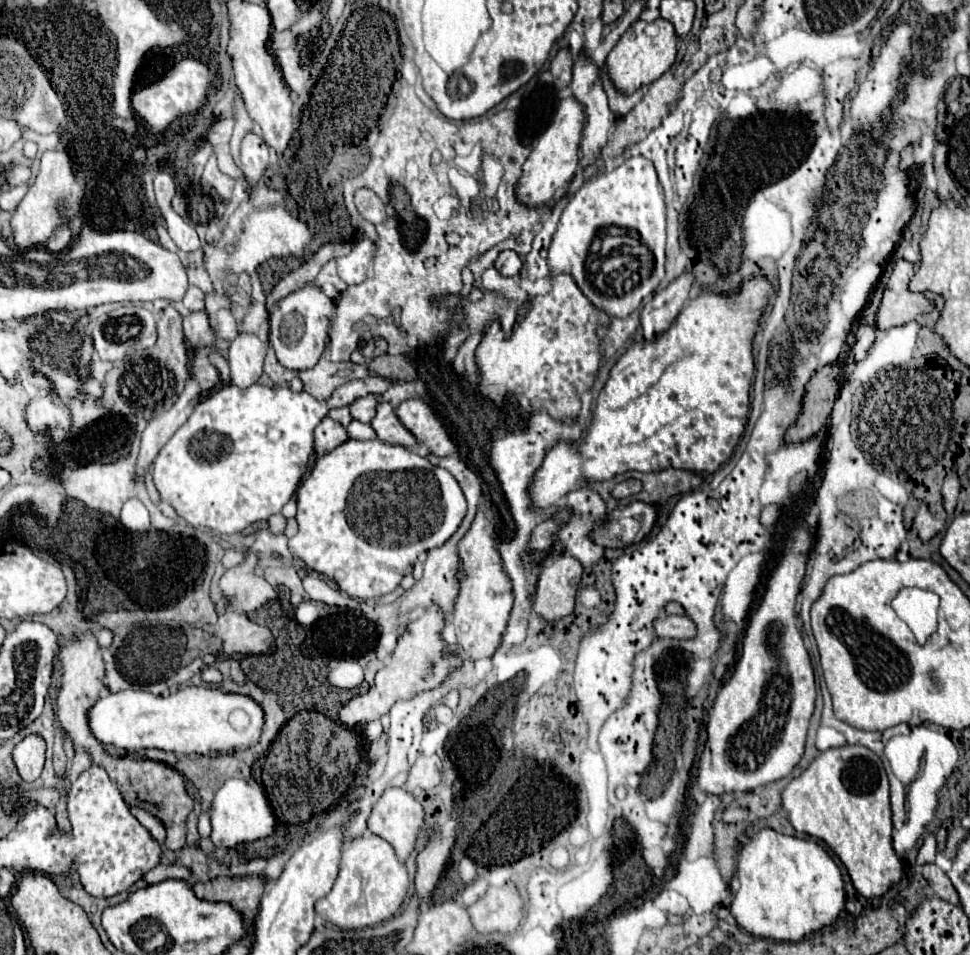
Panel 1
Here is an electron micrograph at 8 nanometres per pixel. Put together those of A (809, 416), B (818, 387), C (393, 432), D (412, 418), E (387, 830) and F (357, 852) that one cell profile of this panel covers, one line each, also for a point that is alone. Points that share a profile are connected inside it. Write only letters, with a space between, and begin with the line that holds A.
A B
C
D
E
F

